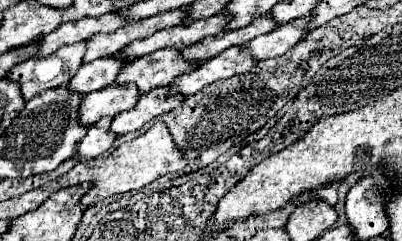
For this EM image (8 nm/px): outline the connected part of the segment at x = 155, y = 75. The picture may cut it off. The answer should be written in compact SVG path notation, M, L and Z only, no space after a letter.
M159 49L147 57L139 57L139 61L123 67L115 83L137 83L141 93L149 93L155 87L169 85L175 77L197 69L199 61L183 59L179 49Z

